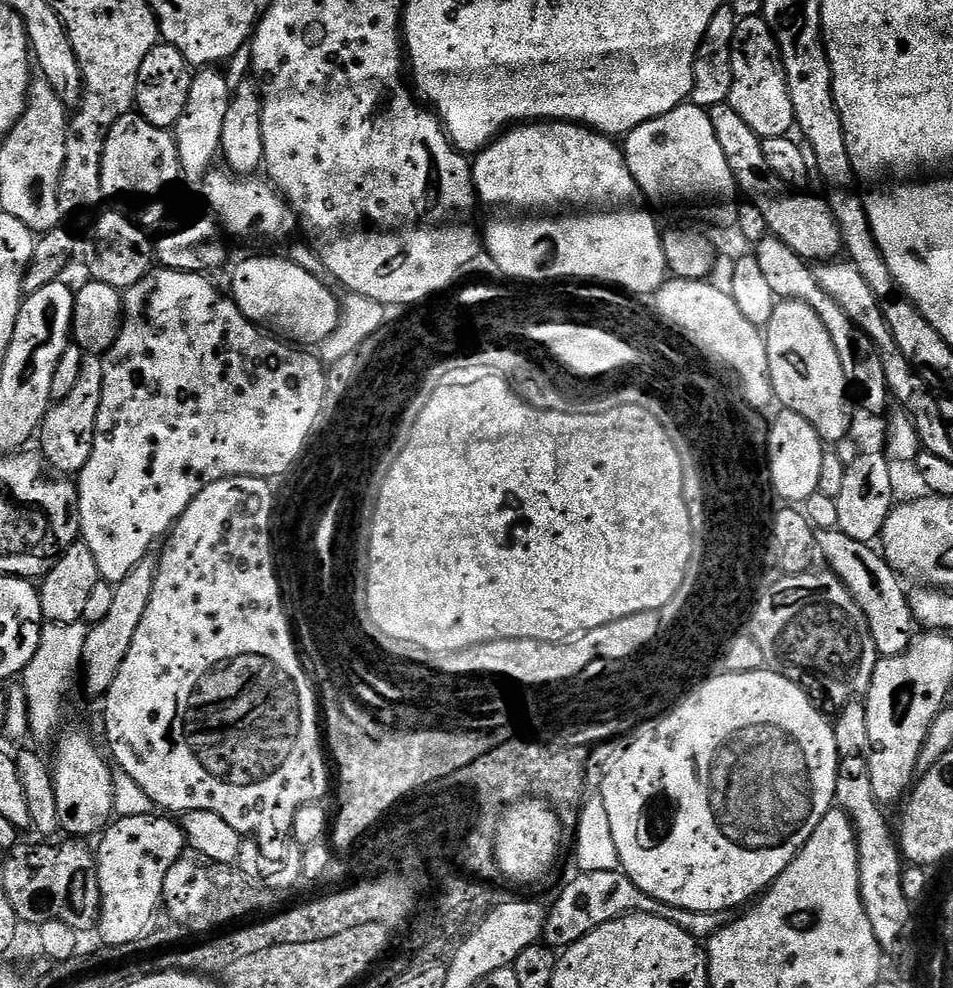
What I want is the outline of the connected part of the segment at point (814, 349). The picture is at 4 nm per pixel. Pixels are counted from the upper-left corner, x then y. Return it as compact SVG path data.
M780 300L774 314L770 314L764 341L775 399L781 400L787 411L802 414L824 441L849 439L848 383L842 374L842 362L838 362L838 350L834 350L834 342L830 342L818 314L797 300Z

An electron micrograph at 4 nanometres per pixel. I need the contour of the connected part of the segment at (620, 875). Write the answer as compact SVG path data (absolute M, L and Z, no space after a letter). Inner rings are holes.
M622 870L580 872L562 890L560 896L549 907L545 915L543 943L553 950L563 950L580 941L590 930L597 929L608 921L616 920L629 912L654 914L666 922L674 922L678 930L686 930L695 940L706 942L718 930L722 930L734 919L733 909L707 912L706 910L682 910L666 902L651 898Z

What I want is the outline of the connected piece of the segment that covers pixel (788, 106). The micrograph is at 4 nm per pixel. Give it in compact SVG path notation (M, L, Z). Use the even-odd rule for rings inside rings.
M763 15L745 20L737 19L732 39L732 89L728 95L727 104L734 110L738 110L742 122L746 122L746 126L750 126L750 130L754 130L762 138L786 136L793 131L796 115L794 102L790 102L786 70L782 66L782 58L776 45L776 34L770 30Z

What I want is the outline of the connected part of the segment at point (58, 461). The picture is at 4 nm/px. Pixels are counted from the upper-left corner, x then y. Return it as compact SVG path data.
M85 355L82 370L74 390L66 398L55 401L49 407L44 421L38 429L39 451L49 469L57 468L60 474L78 474L90 462L90 450L94 450L94 434L98 422L98 410L102 406L102 386L104 385L104 361L99 355Z

